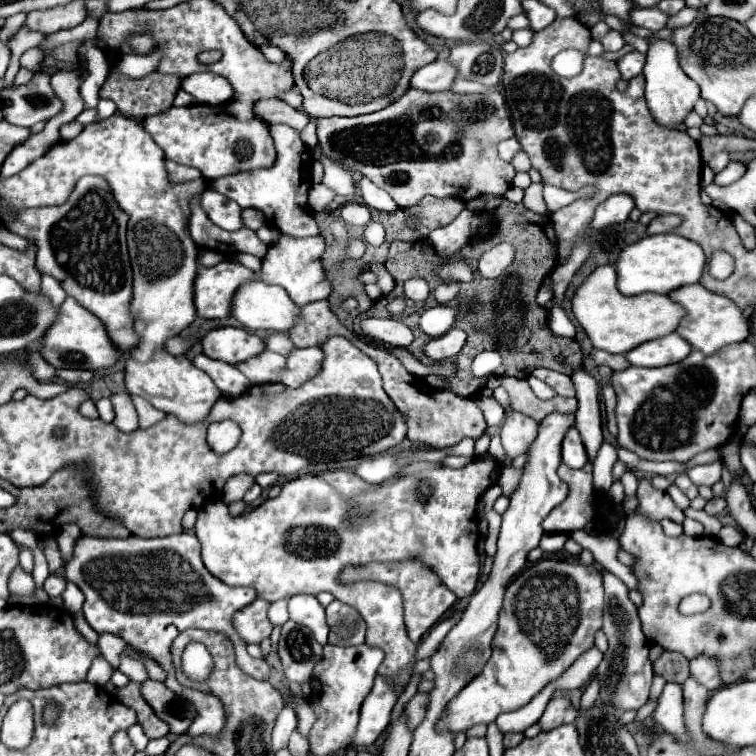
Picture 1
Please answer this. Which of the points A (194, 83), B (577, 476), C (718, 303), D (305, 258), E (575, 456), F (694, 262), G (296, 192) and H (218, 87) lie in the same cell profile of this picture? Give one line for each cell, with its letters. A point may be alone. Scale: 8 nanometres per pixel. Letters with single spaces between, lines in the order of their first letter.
A H
B
C
D
E
F
G

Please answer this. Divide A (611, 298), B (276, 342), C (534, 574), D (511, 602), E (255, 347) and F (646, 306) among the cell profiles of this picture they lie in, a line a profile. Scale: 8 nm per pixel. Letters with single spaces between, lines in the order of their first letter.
A F
B
C D
E

